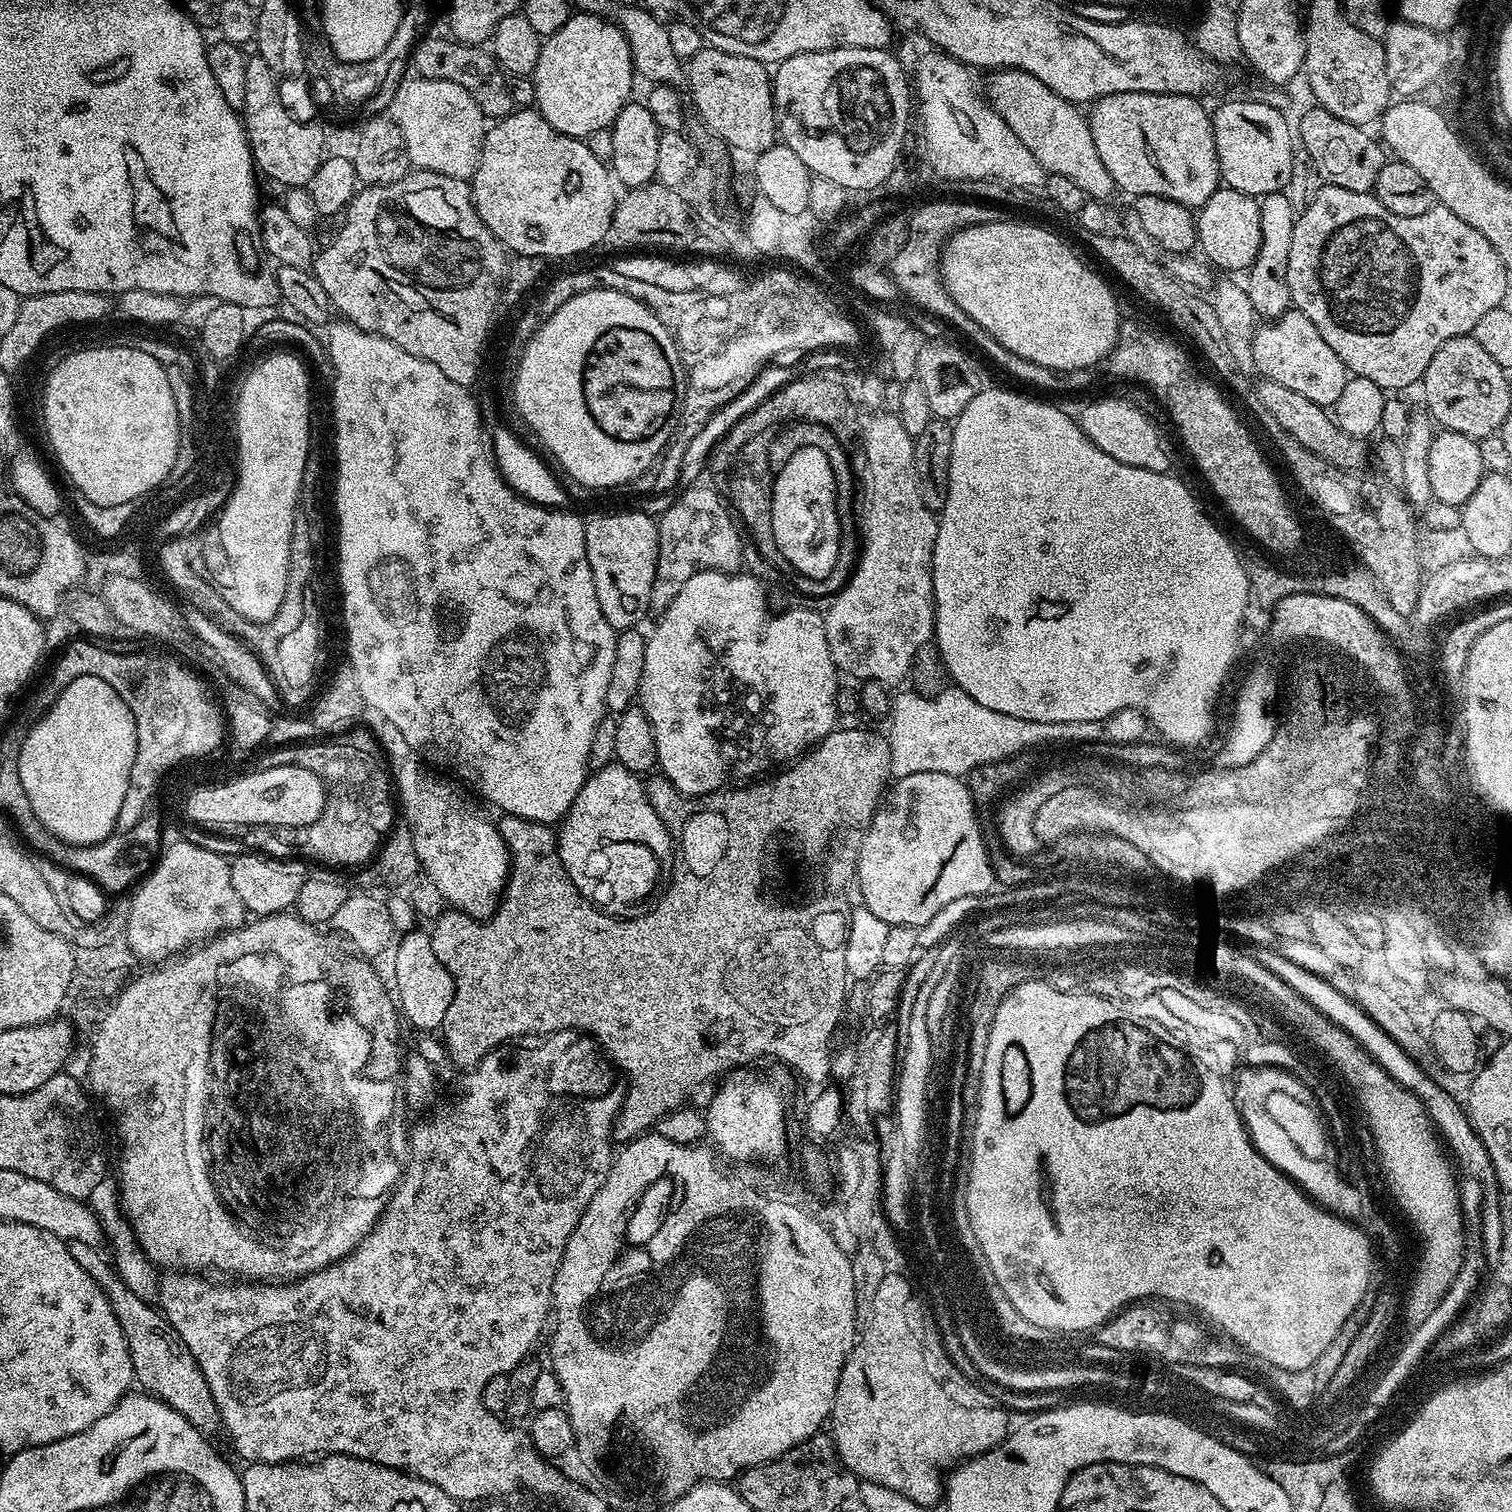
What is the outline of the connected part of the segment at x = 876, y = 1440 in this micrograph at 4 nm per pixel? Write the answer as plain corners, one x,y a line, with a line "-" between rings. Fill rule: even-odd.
885,1271
874,1294
870,1318
863,1325
856,1345
842,1366
838,1390
834,1394
830,1435
844,1467
861,1481
889,1488
931,1509
941,1503
946,1473
973,1456
997,1448
1008,1437
1010,1423
1003,1407
997,1406
993,1411
969,1411
957,1407
933,1384
924,1372
920,1352
909,1336
909,1323
905,1321
905,1315
910,1311
911,1302
912,1285
909,1277
899,1271

